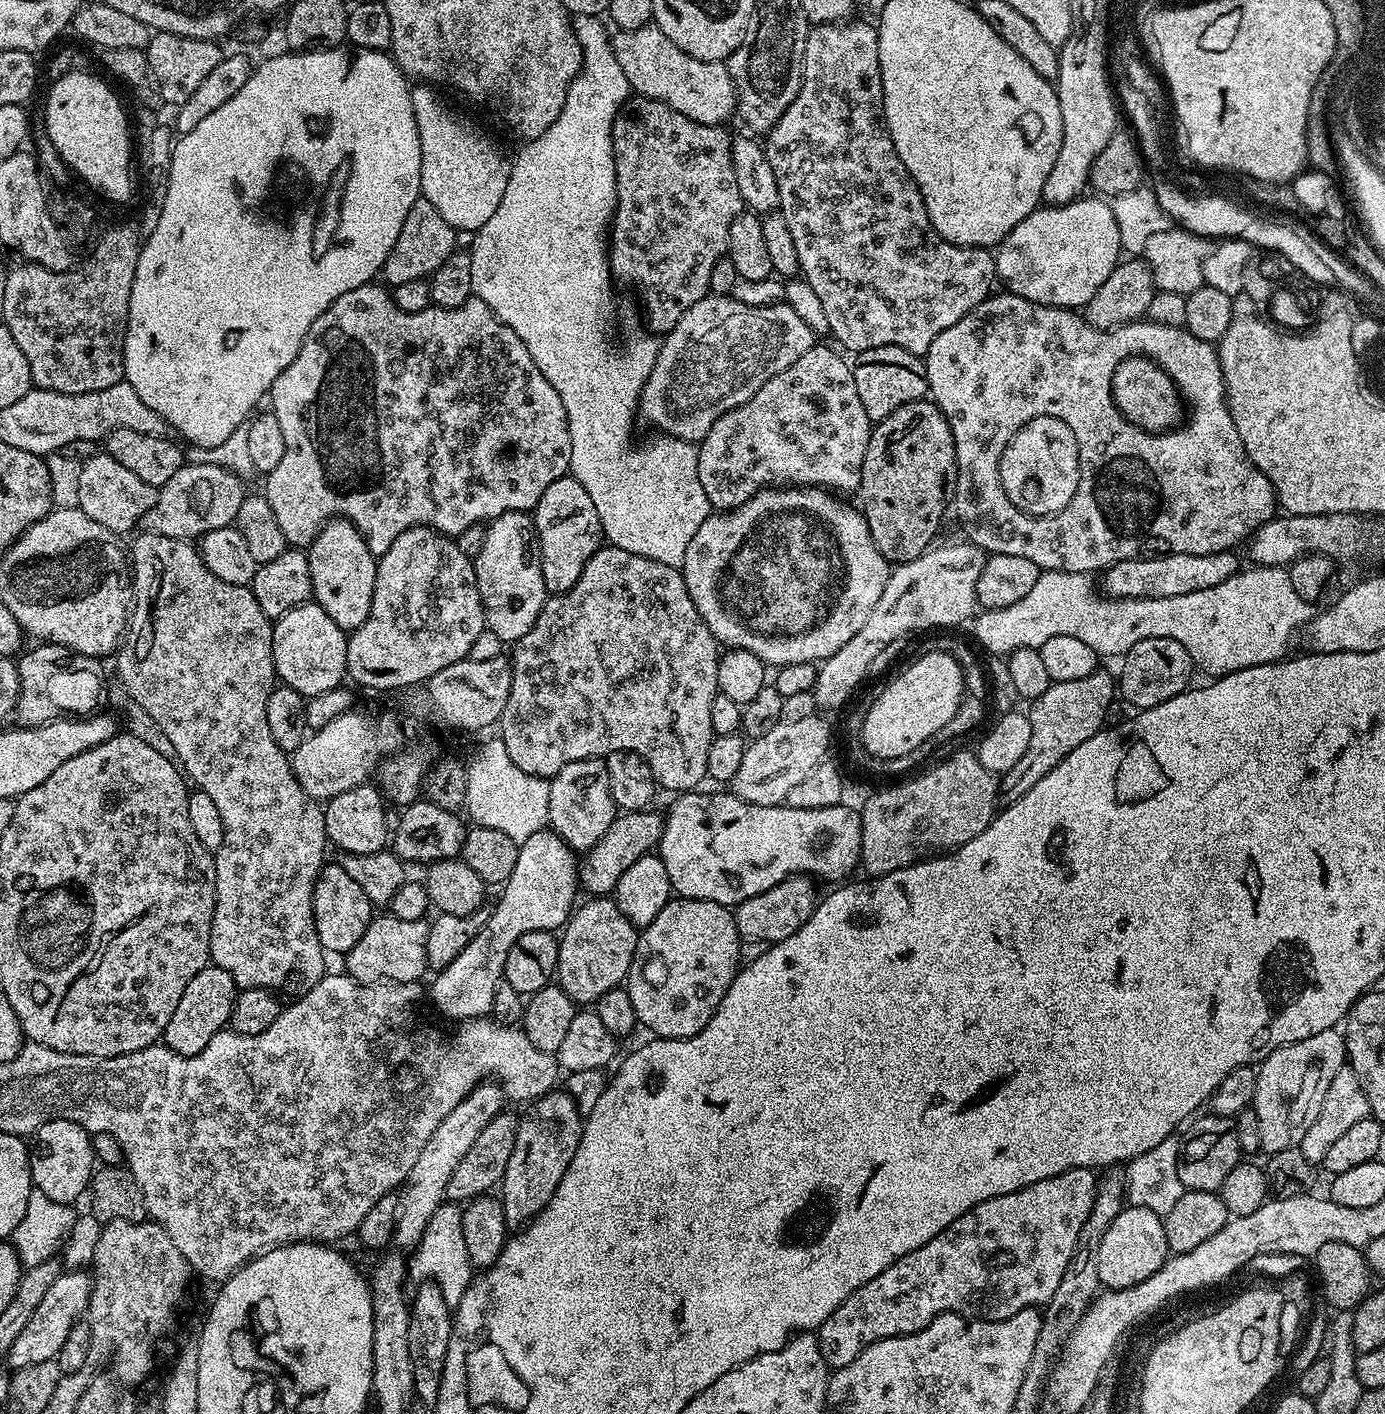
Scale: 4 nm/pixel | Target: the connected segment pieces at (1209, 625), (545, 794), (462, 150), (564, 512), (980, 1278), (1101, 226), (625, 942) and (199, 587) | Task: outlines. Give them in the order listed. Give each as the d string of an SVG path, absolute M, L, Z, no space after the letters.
M1252 566L1247 570L1241 570L1235 576L1226 578L1226 582L1218 582L1218 586L1210 586L1210 590L1198 590L1190 594L1178 594L1177 596L1155 596L1154 598L1134 598L1133 600L1113 600L1098 591L1092 585L1093 577L1086 572L1049 572L1041 571L1038 582L1034 582L1032 589L1026 594L1026 598L1014 602L1014 606L1006 606L1005 608L990 608L983 613L984 617L980 620L980 640L984 643L984 648L988 652L997 652L1000 658L1007 657L1008 653L1018 650L1019 648L1040 648L1042 642L1046 642L1050 638L1058 638L1058 634L1066 634L1069 638L1079 638L1082 642L1086 642L1086 646L1090 646L1090 650L1096 652L1097 657L1116 656L1123 657L1124 653L1130 650L1130 646L1134 646L1134 642L1142 642L1142 638L1174 638L1174 642L1182 642L1182 646L1186 646L1186 650L1190 654L1193 665L1197 669L1200 668L1204 672L1209 672L1209 677L1219 678L1225 672L1240 672L1243 668L1250 666L1258 666L1259 664L1275 664L1277 660L1285 659L1288 643L1292 640L1292 635L1299 633L1304 625L1312 619L1314 615L1313 605L1309 601L1302 599L1298 594L1298 590L1294 590L1294 585L1290 582L1287 571L1283 567L1265 568L1263 566Z
M493 736L477 750L476 757L472 764L467 765L467 770L468 785L464 808L468 812L467 819L472 819L471 823L475 827L499 830L501 834L514 838L516 844L526 842L530 834L538 834L549 827L549 781L543 776L518 770L518 766L510 762L510 754L506 754L506 746L498 736Z
M416 86L412 88L412 105L414 106L414 122L418 126L418 138L420 139L420 145L422 146L422 178L420 179L420 190L423 199L430 202L430 206L434 206L434 210L438 210L438 214L442 214L442 218L446 218L446 222L455 228L457 233L474 234L482 226L486 226L486 222L490 222L490 217L494 215L494 210L498 210L498 202L502 202L502 194L506 194L506 182L510 178L510 170L512 165L509 157L504 157L500 153L500 148L479 128L476 124L471 124L466 117L460 112L455 112L442 97L439 96L437 89L432 86Z
M570 474L550 482L550 486L546 486L546 494L542 494L542 498L538 498L536 503L534 523L536 538L540 545L540 565L546 590L550 594L570 591L574 582L578 582L586 562L590 562L590 558L602 547L604 531L598 522L598 510L594 510L594 502L590 502L590 494L586 494L586 490L582 490L580 483Z
M1071 1168L1054 1178L1034 1182L1022 1190L1014 1190L1010 1194L990 1198L986 1202L974 1206L966 1214L962 1214L962 1218L950 1222L950 1226L946 1226L946 1230L942 1230L934 1238L930 1238L930 1242L926 1242L926 1246L898 1258L898 1262L894 1262L889 1268L882 1270L882 1274L878 1274L878 1278L870 1278L870 1282L866 1282L866 1286L854 1290L854 1294L850 1294L850 1298L846 1298L846 1302L842 1302L842 1306L838 1306L838 1310L834 1310L834 1314L830 1318L826 1318L826 1322L820 1325L818 1329L820 1349L822 1350L822 1358L827 1362L829 1369L835 1370L854 1362L854 1358L858 1358L862 1349L876 1340L891 1336L905 1336L911 1332L927 1328L930 1322L934 1322L934 1318L938 1318L944 1312L959 1312L969 1318L982 1320L1009 1320L1014 1314L1018 1314L1018 1310L1044 1306L1054 1296L1054 1290L1058 1289L1058 1282L1061 1281L1062 1274L1066 1272L1066 1266L1070 1262L1071 1255L1074 1254L1078 1234L1081 1233L1086 1218L1090 1217L1091 1207L1094 1206L1097 1181L1098 1176L1093 1169Z
M1077 198L1067 202L1057 203L1057 208L1041 206L1032 212L995 249L996 274L999 283L1007 291L1015 296L1026 298L1035 304L1045 304L1055 308L1070 308L1073 310L1083 309L1084 305L1098 294L1102 282L1110 278L1117 264L1122 259L1120 247L1120 224L1111 203L1104 198L1092 198L1096 200L1084 200Z
M588 898L585 904L581 903L568 918L568 923L564 925L558 936L560 949L558 950L558 962L556 963L555 983L567 994L577 1006L595 1005L606 990L621 987L628 979L628 971L632 965L632 959L636 953L636 941L638 939L638 929L635 924L631 924L618 910L615 899L612 898Z
M140 534L136 540L136 557L133 555L130 560L130 572L133 601L130 605L130 615L122 647L114 656L116 672L120 675L120 684L128 691L129 698L160 727L161 734L168 739L169 746L176 751L175 759L186 773L187 779L193 785L196 783L195 787L199 791L210 794L214 806L218 806L218 814L222 818L224 827L224 845L214 854L216 909L212 919L210 950L208 951L211 963L217 968L226 970L236 983L237 989L266 988L276 994L285 992L288 998L299 998L309 992L326 975L326 968L324 968L326 953L318 938L318 930L314 926L312 895L318 874L326 863L324 848L329 847L329 842L324 829L323 807L317 801L308 799L294 774L289 753L283 752L278 743L274 742L269 723L266 722L267 699L270 698L278 680L272 657L273 621L269 620L266 614L262 614L262 606L258 606L258 598L254 598L251 587L222 582L218 574L210 574L210 570L202 562L200 549L195 543L178 538Z

